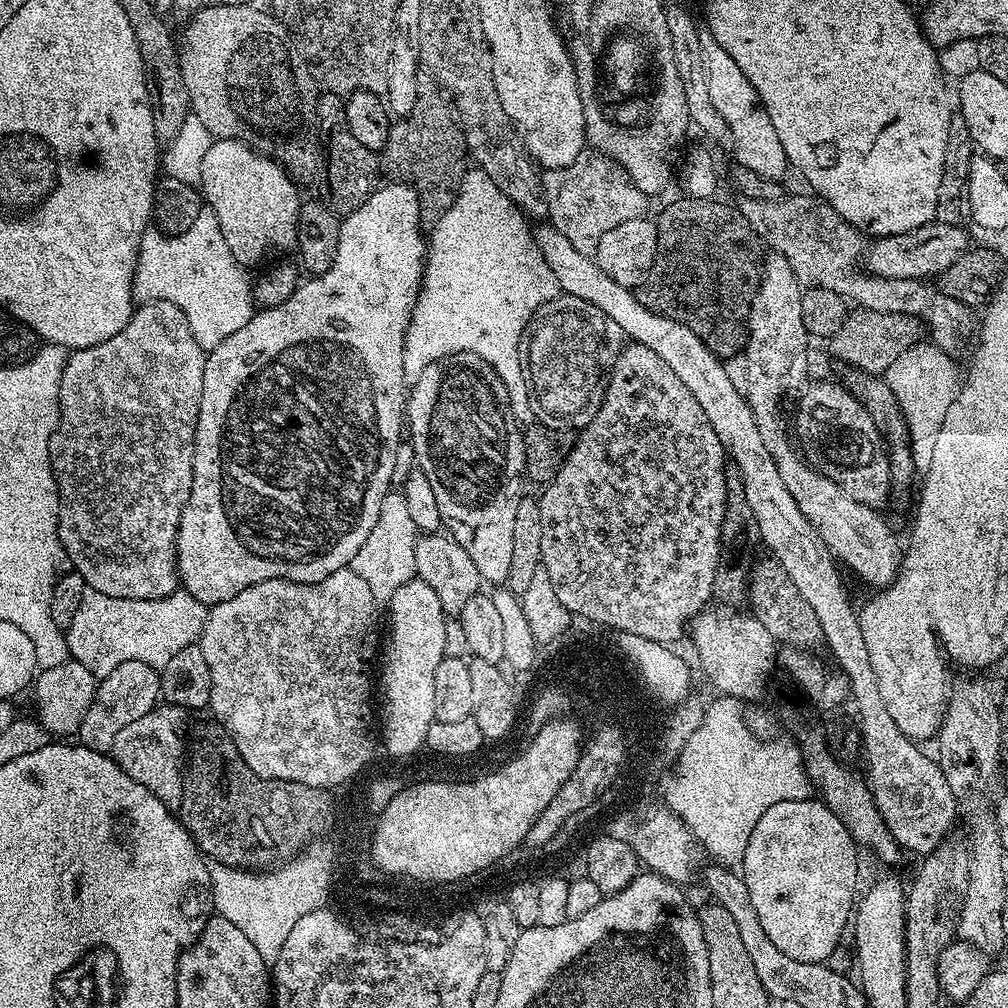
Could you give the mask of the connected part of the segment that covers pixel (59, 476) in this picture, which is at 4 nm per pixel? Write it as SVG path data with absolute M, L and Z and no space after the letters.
M150 300L141 303L139 307L133 311L132 316L126 322L126 326L122 326L122 330L118 330L118 334L114 334L114 338L106 338L106 342L98 342L98 346L75 349L75 351L69 355L66 366L62 370L62 382L60 383L60 421L54 430L54 434L50 438L48 453L50 454L52 473L56 479L58 494L60 495L58 534L60 535L62 546L64 547L64 555L67 563L83 578L85 585L87 585L91 591L110 594L110 598L130 598L131 600L161 600L177 591L176 539L178 538L178 526L180 525L180 519L182 518L182 510L188 501L190 486L192 485L192 479L194 478L194 442L196 441L196 427L198 426L198 410L200 409L200 403L202 402L202 374L204 373L205 359L205 349L198 346L198 342L194 338L190 326L186 322L186 314L174 302L166 302L165 300Z

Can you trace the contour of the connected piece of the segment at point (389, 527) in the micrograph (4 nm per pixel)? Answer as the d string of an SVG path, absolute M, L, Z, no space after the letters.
M388 491L382 498L382 510L378 510L378 522L374 522L374 530L370 530L366 542L362 542L362 550L354 554L350 565L358 578L363 578L366 586L370 586L377 602L387 602L398 586L406 586L406 582L416 576L414 546L417 539L418 530L410 519L403 491Z

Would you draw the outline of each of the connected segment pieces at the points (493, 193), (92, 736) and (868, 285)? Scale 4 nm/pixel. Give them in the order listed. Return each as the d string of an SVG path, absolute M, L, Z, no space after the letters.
M469 170L455 189L456 197L452 205L441 214L432 228L432 236L426 240L424 280L412 311L412 321L406 330L406 342L402 354L404 379L411 382L420 377L420 372L430 366L430 362L453 356L459 352L469 352L482 362L486 362L498 374L506 386L508 405L512 417L521 426L533 423L530 398L526 392L527 380L520 375L519 344L533 314L544 303L556 298L560 292L542 250L538 250L533 229L528 229L529 221L494 182L487 178L476 180L477 173Z
M122 662L122 666L110 670L110 674L97 683L90 710L86 710L86 716L82 718L79 743L95 752L111 753L116 735L125 726L130 726L130 722L142 718L142 714L150 714L160 699L160 674L157 669L146 666L146 662Z
M815 194L807 195L785 195L778 200L741 199L738 204L741 214L746 218L746 222L750 222L750 226L754 226L761 241L773 253L784 256L786 262L790 262L790 270L794 270L801 289L825 288L826 290L834 290L834 294L838 294L853 305L862 308L878 310L882 314L915 316L917 320L922 322L927 335L928 332L932 335L929 337L931 343L935 344L936 347L949 354L957 354L956 352L962 351L964 343L971 336L973 339L978 328L977 317L972 317L975 316L973 309L946 294L942 294L940 287L928 280L887 280L881 276L872 275L871 272L862 267L862 261L866 256L866 240L862 233L854 226L850 226L850 222L842 219L838 210L831 208L825 200L820 199Z

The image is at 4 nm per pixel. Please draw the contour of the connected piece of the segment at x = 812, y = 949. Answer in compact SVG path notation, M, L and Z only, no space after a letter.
M819 798L783 800L770 806L770 810L766 810L766 814L762 814L762 818L758 818L758 826L754 826L754 834L750 834L750 842L746 842L742 875L746 882L746 890L750 890L750 902L754 902L754 910L758 913L758 922L762 922L762 930L766 930L766 934L770 934L770 942L774 942L778 950L782 950L784 954L797 959L798 962L823 964L829 959L827 956L839 946L840 939L844 936L844 927L847 924L849 927L850 919L854 914L854 905L858 900L856 875L859 874L860 868L856 865L856 852L858 853L858 845L852 839L850 830L846 830L843 822Z

